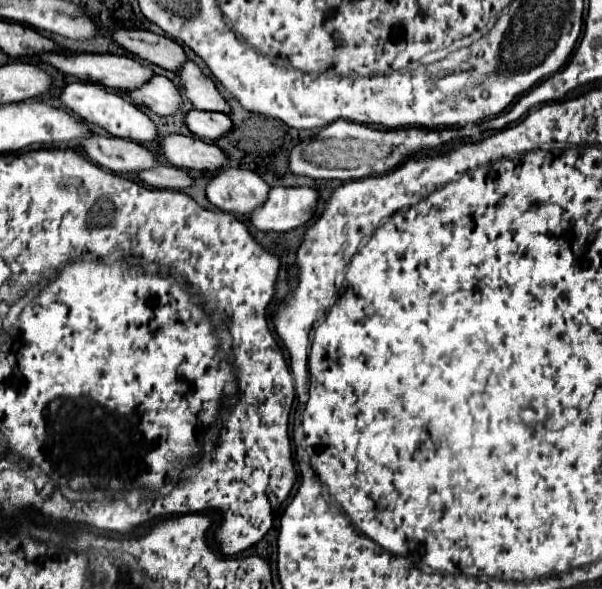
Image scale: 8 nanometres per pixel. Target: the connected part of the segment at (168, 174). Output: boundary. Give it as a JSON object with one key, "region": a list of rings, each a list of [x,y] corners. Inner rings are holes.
{"region":[[[158,165],[152,169],[144,169],[136,173],[138,179],[150,187],[158,187],[158,189],[186,189],[192,183],[192,177],[172,165]]]}

